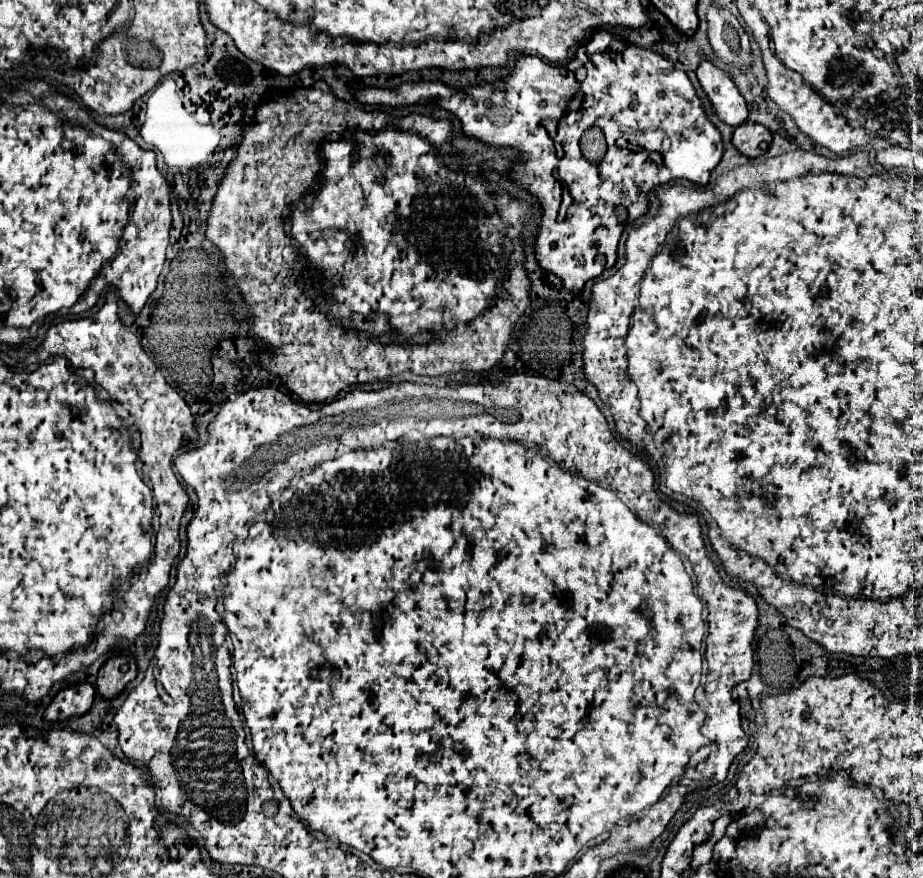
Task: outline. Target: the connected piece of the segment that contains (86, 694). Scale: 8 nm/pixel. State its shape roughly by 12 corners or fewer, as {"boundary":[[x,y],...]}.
{"boundary":[[90,683],[66,687],[52,699],[44,717],[64,721],[92,707]]}

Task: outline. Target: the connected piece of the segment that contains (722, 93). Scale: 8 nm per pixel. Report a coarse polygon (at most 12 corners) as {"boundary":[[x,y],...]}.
{"boundary":[[710,61],[698,75],[718,117],[738,127],[746,101],[726,71]]}

